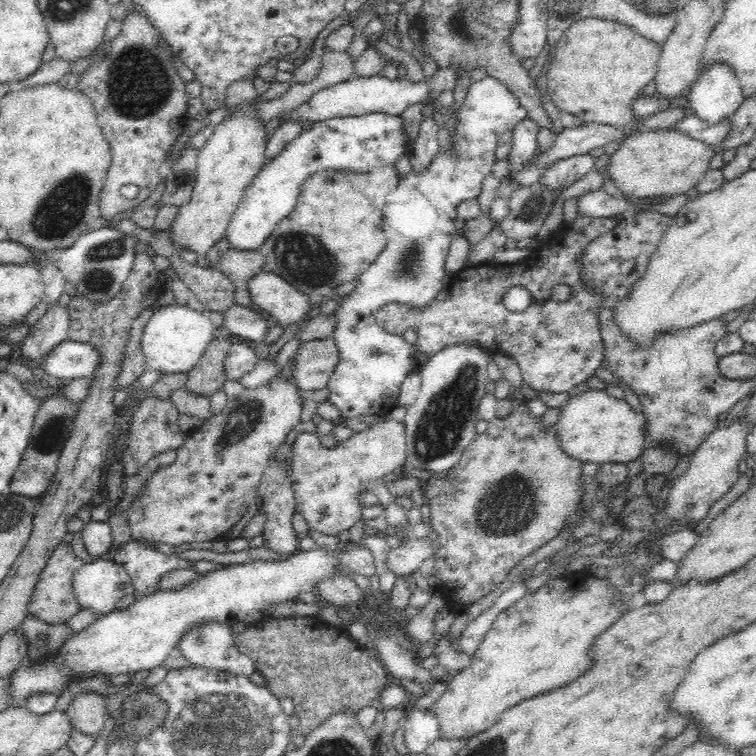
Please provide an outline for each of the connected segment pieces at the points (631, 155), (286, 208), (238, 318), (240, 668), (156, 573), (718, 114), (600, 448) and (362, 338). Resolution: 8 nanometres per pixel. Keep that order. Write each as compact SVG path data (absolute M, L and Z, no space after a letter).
M676 129L639 131L626 137L610 156L607 176L625 194L636 198L674 196L688 192L710 170L714 148Z
M372 113L334 117L315 122L308 130L302 129L279 155L273 156L260 169L252 184L244 191L243 199L225 232L230 248L259 249L279 221L294 210L300 185L318 170L372 172L374 168L395 166L396 160L408 150L401 115Z
M238 304L229 307L224 313L223 326L232 335L248 339L256 344L263 342L268 333L271 320L256 308L242 307Z
M210 620L210 622L202 622L202 624L186 630L176 648L181 651L187 662L191 663L192 666L217 670L218 672L229 672L236 676L238 674L249 676L254 672L254 663L248 655L237 650L233 640L234 634L233 631L230 633L228 625Z
M130 540L114 554L116 564L125 568L130 575L136 592L149 595L162 589L159 580L168 572L190 568L195 561L188 561L174 555L162 554L147 548L136 540Z
M712 63L697 75L697 80L687 91L689 112L712 124L730 117L745 99L734 67Z
M588 389L570 397L561 409L552 429L564 452L583 463L629 463L638 459L647 445L641 417L625 399L610 396L605 390Z
M486 76L486 78L482 78L482 80L478 82L474 82L468 88L467 96L463 105L460 107L457 115L457 122L450 123L453 127L453 132L451 132L451 139L457 143L456 149L452 149L450 143L450 149L448 151L438 151L438 154L434 156L434 160L430 162L430 166L424 170L424 172L410 172L404 178L399 179L396 188L388 194L388 202L384 204L383 212L383 228L384 232L386 232L386 246L384 246L384 250L378 254L378 258L376 258L376 262L368 268L368 272L364 272L358 278L356 283L356 288L347 296L343 297L342 302L339 302L335 311L334 316L336 318L336 325L334 325L333 331L333 340L337 345L337 350L339 351L339 363L336 365L336 368L331 376L331 379L327 382L328 387L328 401L332 402L332 405L340 411L340 415L342 415L342 419L353 419L356 417L361 416L368 416L368 415L378 415L382 416L394 406L398 405L398 391L402 381L404 380L405 376L408 376L410 373L418 372L418 362L417 362L417 350L415 349L414 345L409 345L406 343L402 335L392 335L386 332L381 331L381 327L377 324L377 313L380 308L384 307L384 304L389 303L398 303L398 304L406 304L412 308L419 308L419 310L424 310L426 306L430 306L432 304L432 300L436 300L436 296L438 295L438 291L446 288L443 284L443 279L446 276L444 273L444 263L445 258L447 257L451 242L453 238L459 236L459 231L456 229L454 225L454 221L457 218L457 206L463 200L477 198L480 194L482 188L482 181L484 177L488 174L491 174L491 166L495 162L495 154L496 148L496 141L498 140L498 136L500 134L504 134L506 130L512 130L514 126L520 124L522 120L527 118L526 109L523 106L520 106L516 97L509 92L507 86L502 85L500 81L496 81L496 79L492 77Z

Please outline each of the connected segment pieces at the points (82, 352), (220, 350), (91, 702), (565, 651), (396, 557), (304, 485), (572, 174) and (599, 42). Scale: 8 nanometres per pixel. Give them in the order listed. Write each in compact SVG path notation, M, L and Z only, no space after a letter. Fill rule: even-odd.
M64 340L48 352L43 360L43 371L65 382L77 378L89 378L100 360L98 347L88 343Z
M214 338L196 366L186 372L184 389L206 396L222 389L227 379L224 373L224 360L230 346L231 342L228 339L216 340Z
M95 692L78 694L65 711L73 728L82 734L96 737L107 720L106 698Z
M584 569L575 570L566 576L550 578L538 590L522 592L514 604L509 605L496 617L492 628L474 651L470 665L448 679L444 694L428 708L440 723L438 738L472 737L498 722L500 714L508 708L571 683L580 676L580 672L592 666L592 656L588 654L590 646L622 612L626 612L624 603L618 599L618 595L614 595L610 583L604 578L594 577Z
M412 536L407 541L403 540L398 548L388 549L387 554L386 565L394 571L396 576L412 575L424 560L432 557L432 540L430 537L416 539Z
M383 419L367 430L354 433L350 438L338 441L333 448L322 445L316 433L300 432L291 446L291 487L295 494L296 512L304 517L309 530L318 530L322 534L337 535L349 530L362 518L362 503L358 492L367 490L370 482L381 482L381 478L390 475L406 465L406 435L404 422Z
M589 153L563 158L542 171L539 182L548 190L560 192L561 187L574 184L594 168L594 158Z
M580 18L556 43L557 53L549 66L547 93L561 112L578 116L584 123L630 125L635 117L633 102L644 86L655 80L662 44L640 36L633 28L616 21L600 18Z

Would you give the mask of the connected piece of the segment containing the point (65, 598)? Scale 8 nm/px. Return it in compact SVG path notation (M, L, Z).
M63 542L58 544L36 583L28 603L28 615L48 624L66 623L69 618L72 618L81 609L73 591L72 578L83 564L82 560L79 560L74 554L70 544Z

